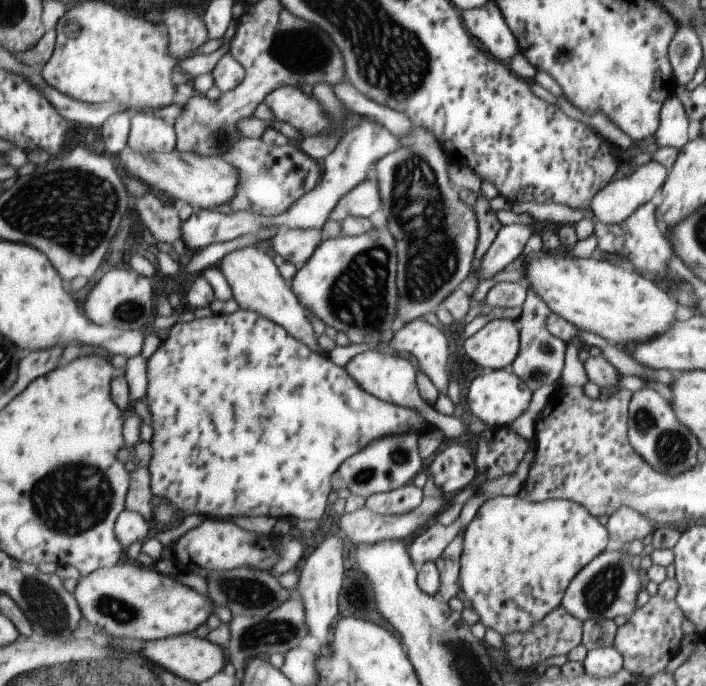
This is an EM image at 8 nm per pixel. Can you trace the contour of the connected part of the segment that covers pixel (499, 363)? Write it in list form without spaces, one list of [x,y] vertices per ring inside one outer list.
[[[496,319],[467,337],[463,348],[468,358],[482,368],[506,369],[518,358],[521,339],[522,333],[512,320]]]

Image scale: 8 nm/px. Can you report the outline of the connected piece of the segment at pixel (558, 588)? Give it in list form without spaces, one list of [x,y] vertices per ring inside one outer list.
[[[496,496],[486,500],[464,531],[460,555],[460,584],[485,628],[501,635],[528,632],[550,610],[562,604],[572,578],[608,546],[607,528],[581,504],[568,499],[542,502],[516,496]]]

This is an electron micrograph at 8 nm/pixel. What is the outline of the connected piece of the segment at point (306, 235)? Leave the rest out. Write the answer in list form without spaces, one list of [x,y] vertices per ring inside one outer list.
[[[281,228],[266,245],[272,246],[276,255],[292,262],[299,269],[311,260],[311,256],[315,254],[314,250],[318,250],[316,246],[320,244],[320,236],[322,236],[322,230],[318,228],[302,230]]]

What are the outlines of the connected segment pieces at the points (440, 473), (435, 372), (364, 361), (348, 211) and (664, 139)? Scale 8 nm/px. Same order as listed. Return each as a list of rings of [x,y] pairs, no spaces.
[[[452,444],[435,453],[425,470],[436,488],[449,497],[479,481],[474,455],[462,444]]]
[[[424,318],[406,322],[394,333],[390,346],[398,352],[409,352],[416,358],[420,370],[430,378],[441,394],[448,392],[448,338],[440,328]]]
[[[371,349],[354,356],[345,368],[366,392],[371,393],[376,398],[380,398],[380,400],[396,404],[396,406],[416,410],[420,416],[424,416],[424,420],[428,424],[436,424],[436,427],[443,431],[444,438],[449,440],[456,439],[467,430],[459,418],[439,413],[433,405],[429,405],[423,399],[419,386],[416,386],[416,368],[406,358]]]
[[[366,179],[348,194],[344,194],[330,212],[330,218],[342,224],[348,216],[369,217],[380,210],[380,192],[376,179]]]
[[[677,96],[668,98],[661,108],[660,124],[658,124],[658,130],[654,132],[653,143],[658,148],[674,146],[681,149],[690,140],[688,126],[690,122],[682,102]]]

